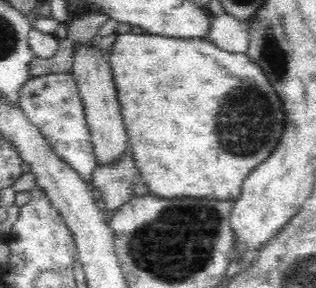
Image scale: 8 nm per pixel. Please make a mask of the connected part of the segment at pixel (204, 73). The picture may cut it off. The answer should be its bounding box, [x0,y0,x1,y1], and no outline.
[107,33,284,201]

